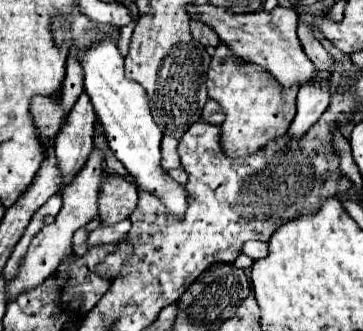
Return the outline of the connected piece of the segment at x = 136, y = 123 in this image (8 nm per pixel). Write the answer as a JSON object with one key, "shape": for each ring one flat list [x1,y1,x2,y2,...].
{"shape":[[101,34,101,40,95,46,87,48,87,52,79,52,79,60,85,72,85,84,83,84,85,92,89,94,95,114,105,128,105,136,111,152,135,178,137,188,149,190,151,194,163,200,169,212,181,214,185,210,187,192,183,190,181,184,173,182,159,166,159,160,161,160,159,144,161,144,163,132,153,122,145,90,137,82,131,82,125,78,123,56,119,54,117,44,113,44,111,40,107,40,107,36]]}

